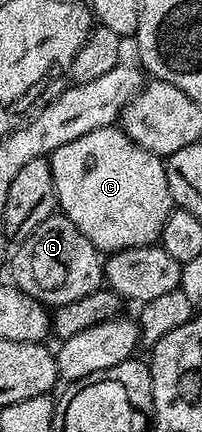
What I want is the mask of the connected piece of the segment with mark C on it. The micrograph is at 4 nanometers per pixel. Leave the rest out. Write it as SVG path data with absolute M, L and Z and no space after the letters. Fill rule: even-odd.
M121 127L92 130L60 146L50 153L48 159L61 215L67 216L72 226L76 226L76 230L80 230L80 234L84 234L84 238L88 238L99 253L111 254L159 243L164 222L172 211L166 165L148 150L136 146L136 142L129 140Z

